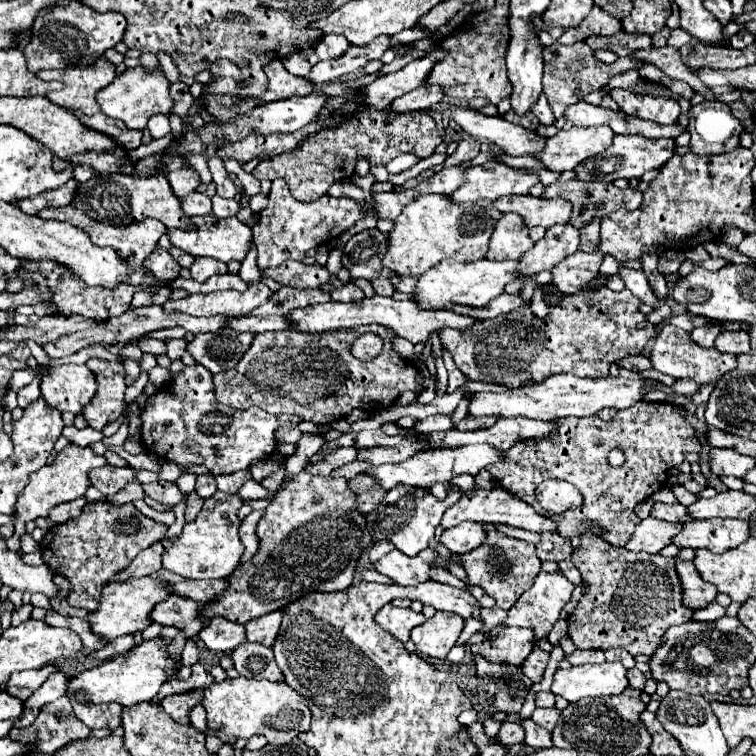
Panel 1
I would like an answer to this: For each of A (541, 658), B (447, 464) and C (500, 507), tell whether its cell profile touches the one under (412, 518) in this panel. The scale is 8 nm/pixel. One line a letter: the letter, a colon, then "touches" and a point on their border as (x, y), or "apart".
A: apart
B: touches (408, 487)
C: touches (449, 507)

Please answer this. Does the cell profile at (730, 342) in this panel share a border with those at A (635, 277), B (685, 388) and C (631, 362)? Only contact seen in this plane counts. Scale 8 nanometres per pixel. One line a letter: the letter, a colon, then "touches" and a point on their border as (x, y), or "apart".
A: apart
B: apart
C: apart

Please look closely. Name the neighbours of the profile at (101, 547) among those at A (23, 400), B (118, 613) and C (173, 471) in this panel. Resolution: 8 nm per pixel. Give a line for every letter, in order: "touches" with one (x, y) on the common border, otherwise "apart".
A: apart
B: touches (100, 598)
C: apart

